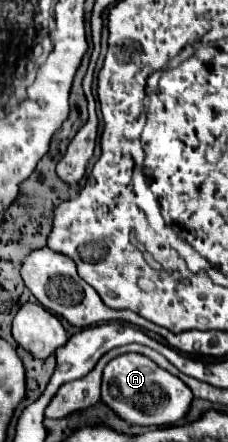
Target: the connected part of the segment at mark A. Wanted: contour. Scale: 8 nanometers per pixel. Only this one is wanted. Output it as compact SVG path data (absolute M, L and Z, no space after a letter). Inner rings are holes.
M127 353L107 363L103 373L101 399L131 425L169 425L177 423L187 413L193 393L179 377L161 369L149 357Z

